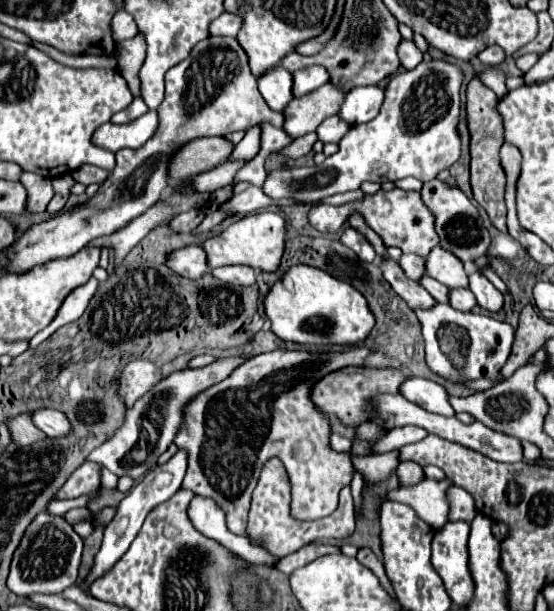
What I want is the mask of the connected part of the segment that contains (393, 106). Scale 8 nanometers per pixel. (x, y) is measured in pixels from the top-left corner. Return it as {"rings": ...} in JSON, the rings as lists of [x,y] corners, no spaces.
{"rings":[[[430,59],[420,61],[418,67],[410,71],[396,73],[390,83],[386,85],[386,99],[378,113],[368,123],[354,125],[350,131],[342,137],[340,151],[336,155],[326,157],[322,165],[312,167],[296,167],[296,169],[280,169],[268,173],[268,179],[262,187],[262,191],[276,199],[298,199],[304,203],[316,203],[322,197],[344,193],[352,189],[360,189],[366,181],[386,183],[386,181],[398,181],[404,177],[416,177],[420,181],[434,179],[440,171],[450,169],[460,159],[460,133],[458,133],[458,119],[460,119],[460,87],[462,87],[464,73],[458,65],[444,61],[444,59]]]}

